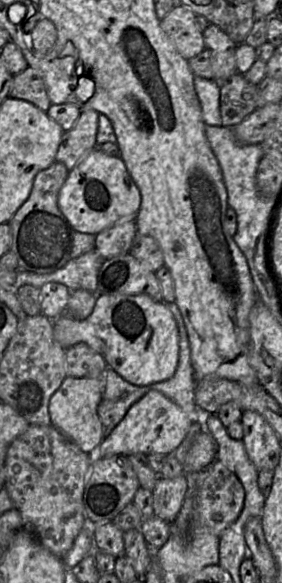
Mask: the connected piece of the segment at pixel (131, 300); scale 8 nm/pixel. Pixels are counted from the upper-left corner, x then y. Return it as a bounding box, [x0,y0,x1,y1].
[55,294,179,386]

